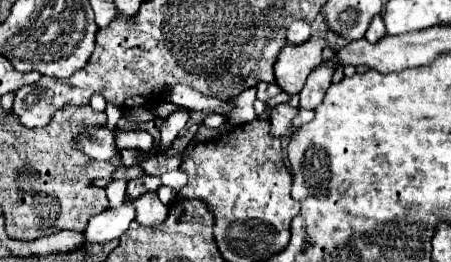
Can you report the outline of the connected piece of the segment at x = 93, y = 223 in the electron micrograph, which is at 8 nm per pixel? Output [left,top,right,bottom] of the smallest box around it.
[85,203,135,243]

